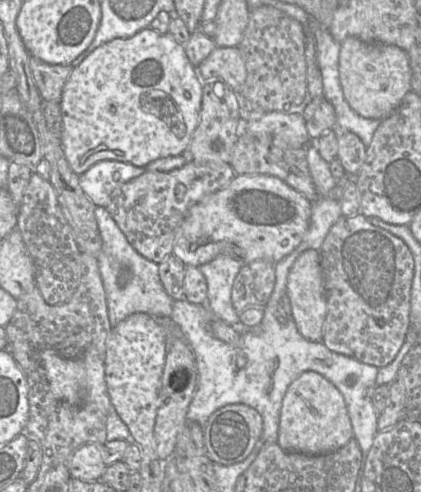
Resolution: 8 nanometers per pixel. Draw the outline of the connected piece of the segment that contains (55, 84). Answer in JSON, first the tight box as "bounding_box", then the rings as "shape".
{"bounding_box":[30,56,73,103],"shape":[[[30,56],[30,68],[42,100],[60,103],[63,87],[73,67],[48,64]]]}

